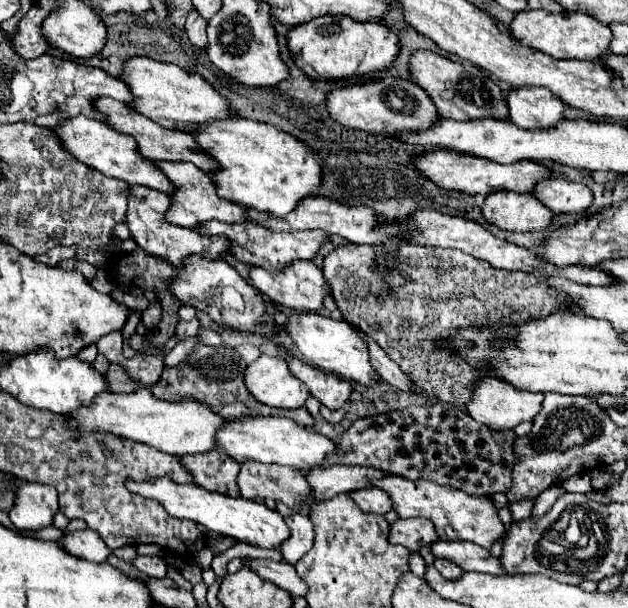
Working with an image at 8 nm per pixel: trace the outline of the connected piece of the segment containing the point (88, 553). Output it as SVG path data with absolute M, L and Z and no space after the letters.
M89 528L65 532L59 544L67 554L89 562L105 562L111 556L111 550L105 546L105 542L101 542L101 538L97 538L97 534L93 534Z

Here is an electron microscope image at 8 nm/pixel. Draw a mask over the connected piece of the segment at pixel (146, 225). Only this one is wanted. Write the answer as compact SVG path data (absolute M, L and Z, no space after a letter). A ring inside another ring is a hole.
M143 186L129 188L129 206L127 206L127 222L125 224L129 226L131 238L147 254L163 258L169 264L173 264L175 268L179 268L181 260L189 254L201 254L203 258L211 258L211 260L221 260L223 254L229 254L229 242L225 238L221 238L221 236L199 236L191 228L173 226L173 224L165 222L165 218L161 218L161 214L165 214L165 210L169 210L169 196L167 194L163 194L159 190L143 188Z

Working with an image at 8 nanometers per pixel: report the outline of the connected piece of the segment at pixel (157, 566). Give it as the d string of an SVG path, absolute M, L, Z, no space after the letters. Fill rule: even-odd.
M137 556L133 566L137 570L141 570L143 574L153 576L153 578L165 578L167 576L167 564L159 556Z

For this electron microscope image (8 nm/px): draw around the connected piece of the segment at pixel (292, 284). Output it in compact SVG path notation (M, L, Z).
M311 260L309 262L291 262L289 266L285 266L277 274L261 270L261 268L251 268L249 280L261 294L269 296L271 302L283 304L283 306L293 308L293 310L317 312L319 308L323 308L323 298L329 294L329 286L321 274L321 268L315 266Z

